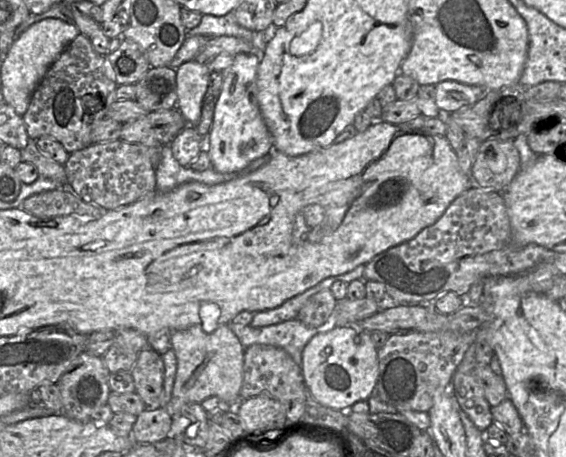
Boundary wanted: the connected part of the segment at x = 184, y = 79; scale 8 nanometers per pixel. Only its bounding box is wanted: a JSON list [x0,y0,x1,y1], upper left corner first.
[176,61,210,126]

